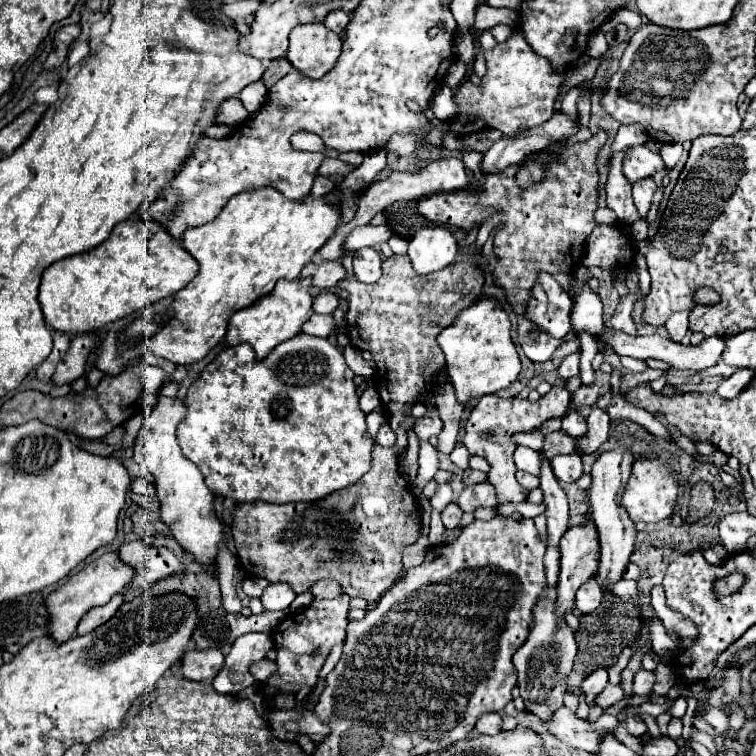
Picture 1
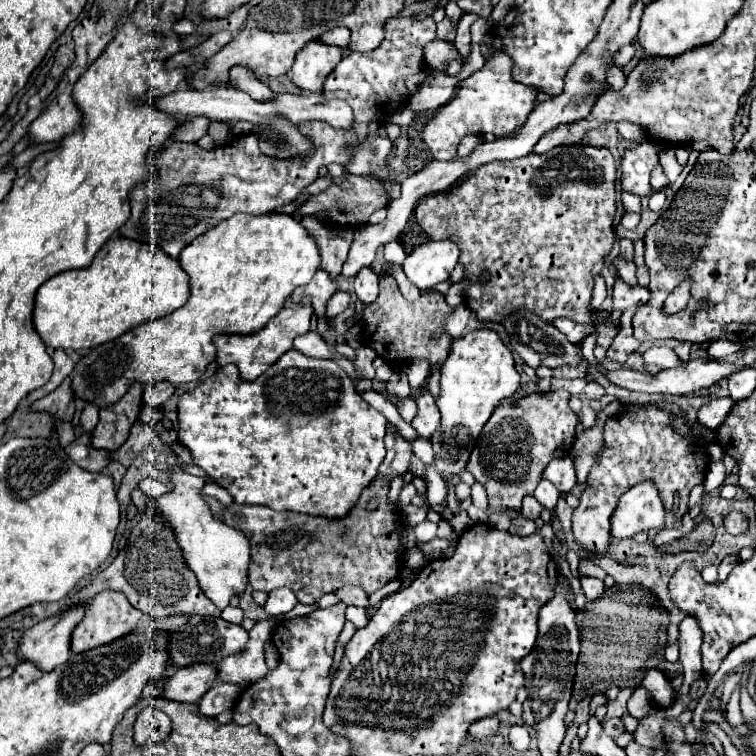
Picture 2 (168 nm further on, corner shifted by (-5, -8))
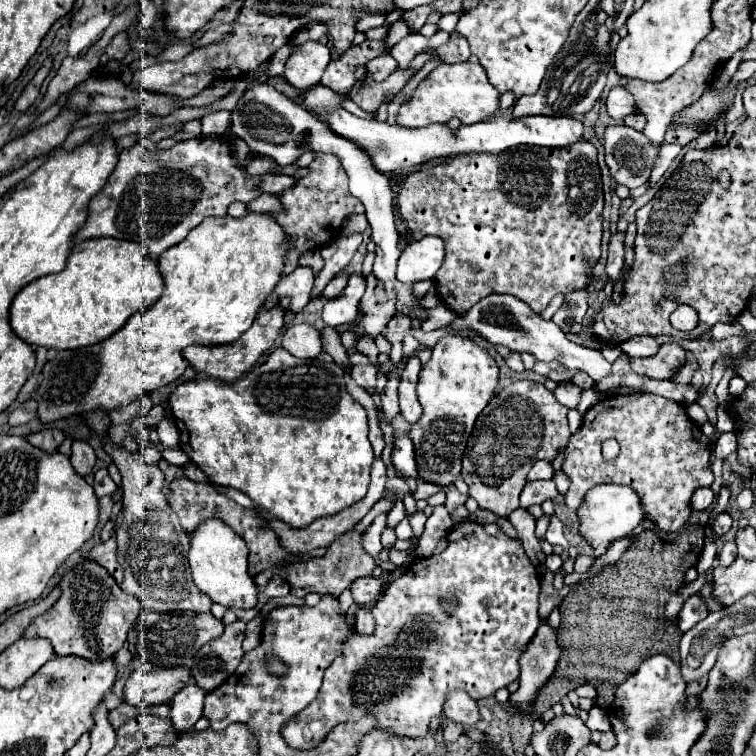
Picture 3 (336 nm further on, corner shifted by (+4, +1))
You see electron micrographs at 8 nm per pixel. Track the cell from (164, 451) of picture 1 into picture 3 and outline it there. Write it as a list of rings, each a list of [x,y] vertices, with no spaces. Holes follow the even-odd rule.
[[[219,518],[203,520],[191,532],[191,548],[189,548],[189,566],[193,572],[193,582],[201,592],[205,592],[213,602],[223,606],[241,606],[251,608],[257,604],[257,588],[253,578],[247,574],[247,556],[249,548],[241,536],[235,536],[227,524]]]

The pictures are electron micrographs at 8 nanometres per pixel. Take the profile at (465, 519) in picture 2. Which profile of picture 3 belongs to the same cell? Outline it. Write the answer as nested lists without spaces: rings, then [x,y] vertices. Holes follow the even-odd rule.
[[[457,489],[448,491],[446,494],[445,507],[450,515],[461,505],[464,505],[468,499],[468,495],[461,494]]]

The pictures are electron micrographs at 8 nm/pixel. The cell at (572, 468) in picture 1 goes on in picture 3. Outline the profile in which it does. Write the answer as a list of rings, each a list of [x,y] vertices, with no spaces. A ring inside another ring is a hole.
[[[539,460],[539,462],[531,468],[527,480],[551,480],[551,476],[553,476],[553,466],[551,466],[551,462]]]

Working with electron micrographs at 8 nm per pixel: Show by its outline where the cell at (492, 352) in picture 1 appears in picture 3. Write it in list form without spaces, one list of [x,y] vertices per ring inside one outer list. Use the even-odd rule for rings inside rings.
[[[445,334],[433,348],[431,360],[423,366],[417,386],[417,396],[423,406],[423,416],[411,426],[411,440],[419,460],[421,480],[441,486],[455,482],[461,472],[461,456],[477,416],[489,404],[499,382],[499,366],[493,356],[473,338],[463,334]]]

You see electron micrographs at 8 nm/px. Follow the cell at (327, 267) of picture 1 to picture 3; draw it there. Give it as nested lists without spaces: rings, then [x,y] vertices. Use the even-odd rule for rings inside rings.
[[[297,266],[291,274],[283,276],[283,280],[277,284],[275,292],[283,298],[289,296],[291,304],[289,310],[293,312],[301,312],[309,300],[311,300],[311,290],[313,290],[313,282],[315,282],[315,274],[309,266]]]

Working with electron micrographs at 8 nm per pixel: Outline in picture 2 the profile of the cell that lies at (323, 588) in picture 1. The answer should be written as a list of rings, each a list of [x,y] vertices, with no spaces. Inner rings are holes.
[[[348,585],[348,587],[338,589],[336,595],[338,595],[340,601],[346,603],[346,605],[356,605],[356,607],[364,607],[364,609],[370,607],[370,603],[368,603],[368,593],[364,593],[364,589],[360,589],[360,587]]]

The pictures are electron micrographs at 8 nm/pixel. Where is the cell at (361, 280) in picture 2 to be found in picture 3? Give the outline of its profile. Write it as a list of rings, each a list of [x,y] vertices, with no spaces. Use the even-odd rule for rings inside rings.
[[[353,272],[349,274],[349,284],[343,290],[341,296],[329,300],[323,308],[323,320],[327,326],[337,328],[339,324],[349,324],[357,318],[359,314],[359,300],[363,298],[367,288],[365,276],[361,272]]]

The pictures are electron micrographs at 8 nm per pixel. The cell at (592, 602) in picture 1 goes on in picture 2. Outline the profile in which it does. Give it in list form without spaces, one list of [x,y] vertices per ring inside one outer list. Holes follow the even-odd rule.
[[[580,577],[580,583],[582,583],[582,591],[586,593],[588,601],[594,601],[596,597],[604,595],[604,585],[602,585],[600,579],[596,579],[596,577]]]

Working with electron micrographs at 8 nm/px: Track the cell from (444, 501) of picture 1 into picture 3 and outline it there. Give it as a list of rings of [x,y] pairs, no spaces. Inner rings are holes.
[[[399,436],[393,444],[393,464],[395,468],[411,478],[419,480],[419,468],[417,468],[417,460],[415,460],[415,446],[411,442],[409,436]]]

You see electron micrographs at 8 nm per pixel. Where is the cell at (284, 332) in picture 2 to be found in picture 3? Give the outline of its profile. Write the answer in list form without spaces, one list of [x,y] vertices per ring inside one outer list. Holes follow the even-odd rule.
[[[273,306],[273,308],[261,308],[253,326],[241,334],[241,338],[233,344],[217,344],[217,346],[203,346],[203,344],[193,344],[185,348],[185,358],[189,360],[189,364],[199,372],[199,374],[207,374],[207,376],[215,376],[221,380],[237,380],[241,378],[245,372],[249,372],[255,362],[261,358],[263,352],[267,352],[269,348],[273,348],[275,340],[279,338],[281,330],[285,328],[285,314],[287,308],[285,306]]]

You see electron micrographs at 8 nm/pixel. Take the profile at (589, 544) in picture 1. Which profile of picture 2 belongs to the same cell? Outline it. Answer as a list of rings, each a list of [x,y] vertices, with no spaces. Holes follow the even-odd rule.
[[[648,405],[636,411],[612,415],[604,423],[604,449],[588,473],[580,505],[572,515],[572,531],[576,541],[586,551],[604,555],[610,541],[610,517],[616,501],[622,493],[642,481],[652,481],[656,485],[668,511],[672,511],[674,503],[678,503],[674,517],[682,519],[682,515],[688,511],[688,495],[692,487],[704,481],[708,467],[710,457],[706,447],[692,443],[688,437],[676,433],[672,427],[672,415],[668,411]]]

